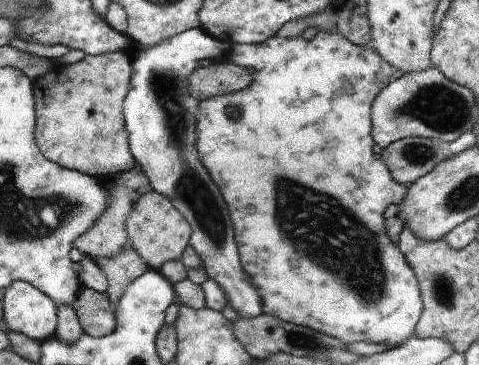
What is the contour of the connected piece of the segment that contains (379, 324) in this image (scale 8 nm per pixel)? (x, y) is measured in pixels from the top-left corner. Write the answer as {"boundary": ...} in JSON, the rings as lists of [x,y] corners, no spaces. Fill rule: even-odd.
{"boundary":[[[319,32],[313,37],[313,39],[306,40],[303,36],[295,38],[282,38],[278,34],[275,34],[269,41],[263,42],[265,47],[271,47],[271,63],[264,63],[262,66],[257,67],[257,70],[253,73],[253,81],[242,90],[233,92],[230,94],[223,94],[208,100],[200,100],[199,111],[198,111],[198,152],[202,158],[202,162],[210,172],[210,175],[214,178],[214,182],[222,190],[222,195],[229,205],[230,218],[235,219],[234,231],[239,231],[239,243],[243,243],[243,263],[247,263],[247,271],[251,271],[251,275],[255,275],[255,283],[259,283],[259,291],[263,291],[263,305],[265,315],[269,314],[284,322],[289,322],[298,326],[305,326],[311,328],[316,332],[327,334],[328,336],[340,339],[344,344],[352,344],[353,342],[371,342],[371,343],[388,343],[391,347],[395,347],[406,341],[407,338],[411,338],[415,331],[415,325],[419,321],[420,315],[422,314],[424,305],[422,302],[420,287],[418,279],[416,278],[415,272],[411,269],[410,263],[407,263],[403,252],[397,247],[397,244],[389,240],[389,236],[385,233],[385,225],[383,225],[383,213],[385,209],[391,205],[391,203],[399,204],[406,198],[407,190],[409,185],[400,184],[398,180],[390,174],[388,167],[385,167],[386,163],[381,161],[375,161],[375,153],[373,153],[373,135],[372,135],[372,107],[375,99],[377,99],[379,93],[393,82],[395,77],[401,75],[395,66],[387,63],[386,60],[382,59],[382,56],[378,54],[373,48],[367,46],[358,46],[357,44],[351,43],[346,37],[343,37],[341,33],[337,32]]]}

